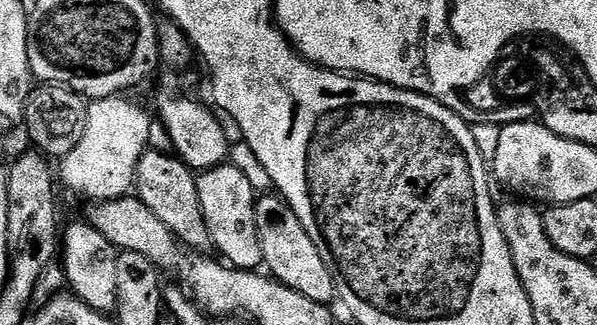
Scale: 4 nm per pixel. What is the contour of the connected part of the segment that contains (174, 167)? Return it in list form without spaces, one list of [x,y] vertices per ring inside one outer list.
[[[146,150],[141,156],[135,174],[135,194],[137,198],[171,229],[175,238],[190,249],[205,249],[210,246],[209,234],[203,221],[201,206],[197,200],[197,175],[190,171],[176,154],[164,155],[161,151]]]

